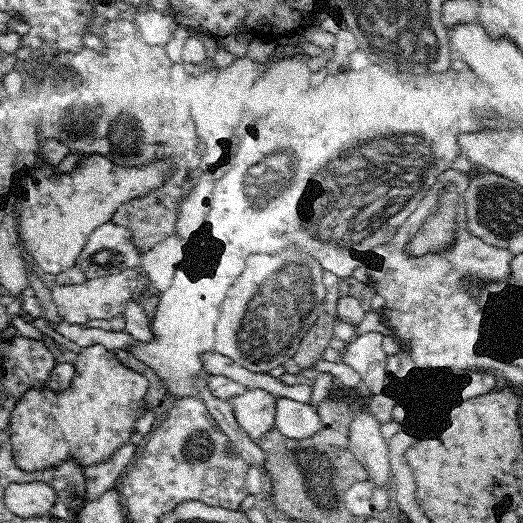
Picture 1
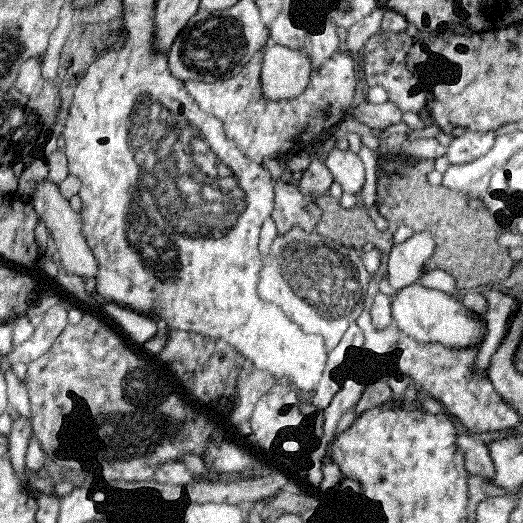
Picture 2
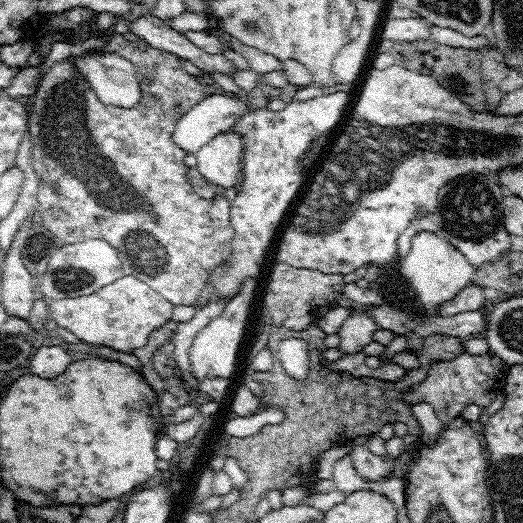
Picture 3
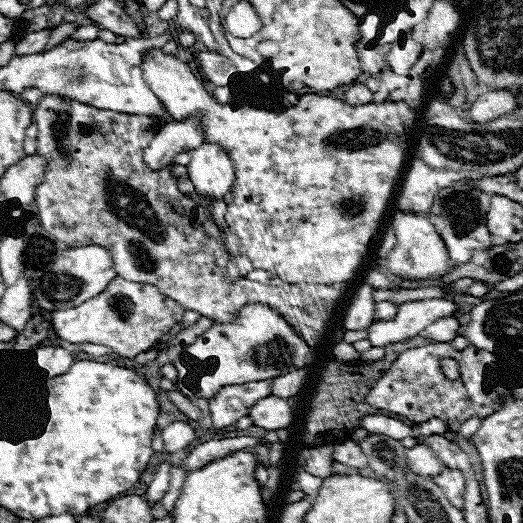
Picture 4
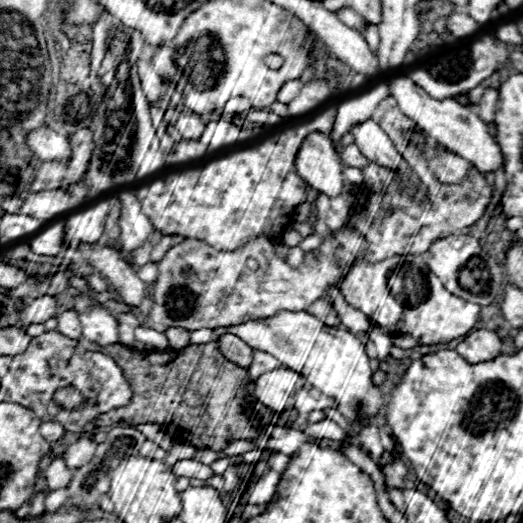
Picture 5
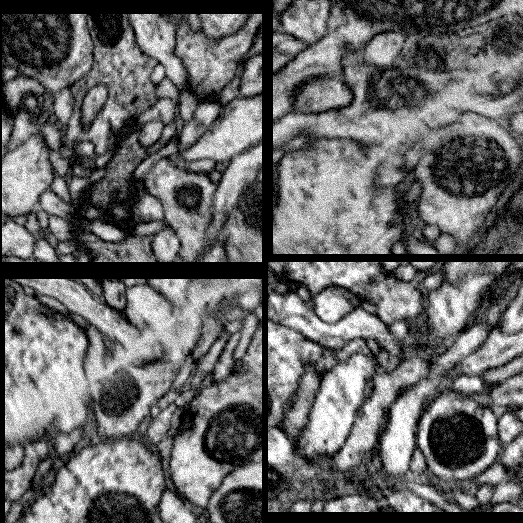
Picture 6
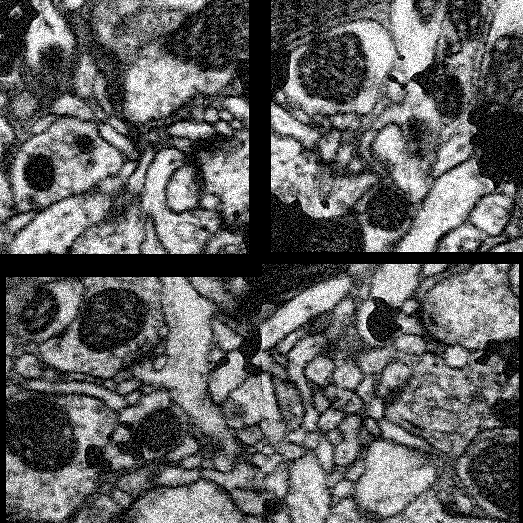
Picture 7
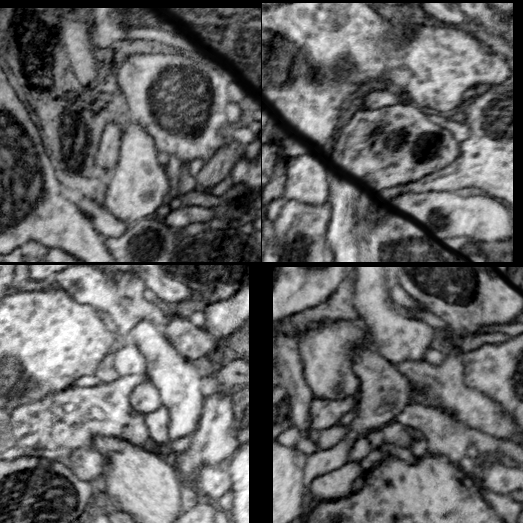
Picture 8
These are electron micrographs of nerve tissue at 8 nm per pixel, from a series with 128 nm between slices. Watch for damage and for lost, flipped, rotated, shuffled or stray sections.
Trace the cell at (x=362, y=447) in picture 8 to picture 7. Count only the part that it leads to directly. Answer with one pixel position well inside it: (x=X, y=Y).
(x=185, y=376)

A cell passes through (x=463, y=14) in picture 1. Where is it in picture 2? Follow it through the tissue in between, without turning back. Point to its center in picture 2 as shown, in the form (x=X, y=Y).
(x=30, y=81)

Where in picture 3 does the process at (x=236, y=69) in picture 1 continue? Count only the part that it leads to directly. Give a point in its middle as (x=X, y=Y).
(x=216, y=116)

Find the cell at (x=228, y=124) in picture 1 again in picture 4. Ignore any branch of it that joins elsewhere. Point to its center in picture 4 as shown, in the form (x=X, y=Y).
(x=212, y=171)

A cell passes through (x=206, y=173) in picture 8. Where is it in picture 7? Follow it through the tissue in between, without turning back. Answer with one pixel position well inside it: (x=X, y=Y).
(x=278, y=118)

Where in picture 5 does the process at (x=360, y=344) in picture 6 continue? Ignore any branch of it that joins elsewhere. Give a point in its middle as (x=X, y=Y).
(x=350, y=156)

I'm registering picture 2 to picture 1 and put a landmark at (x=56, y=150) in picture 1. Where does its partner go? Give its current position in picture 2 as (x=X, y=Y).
(x=155, y=456)

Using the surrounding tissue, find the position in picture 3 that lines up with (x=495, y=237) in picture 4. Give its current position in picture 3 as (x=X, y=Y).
(x=500, y=239)

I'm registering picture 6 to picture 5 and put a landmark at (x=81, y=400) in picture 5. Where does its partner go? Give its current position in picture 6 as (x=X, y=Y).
(x=98, y=115)

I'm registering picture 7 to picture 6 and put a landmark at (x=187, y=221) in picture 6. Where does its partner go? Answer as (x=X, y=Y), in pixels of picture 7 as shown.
(x=310, y=329)

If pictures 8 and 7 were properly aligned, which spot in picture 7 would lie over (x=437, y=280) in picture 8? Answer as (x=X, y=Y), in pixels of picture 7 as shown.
(x=116, y=335)

